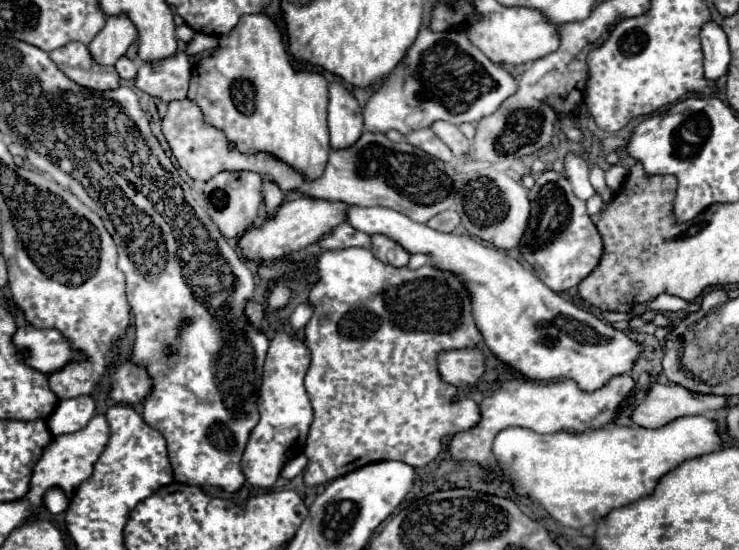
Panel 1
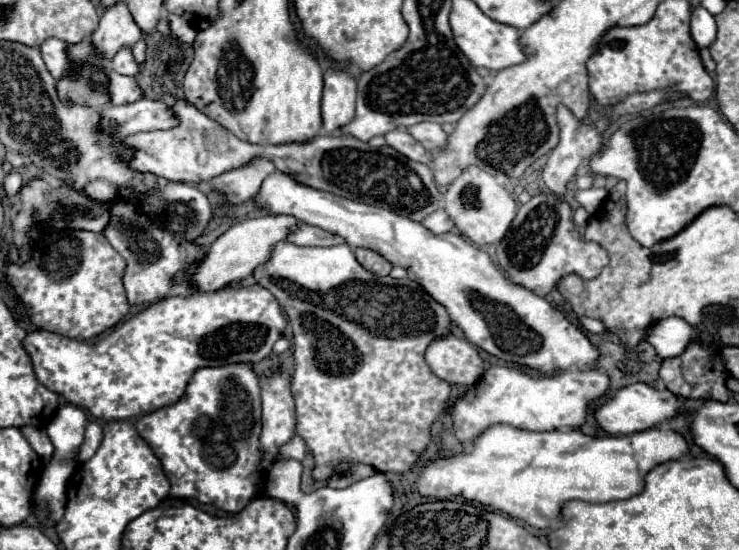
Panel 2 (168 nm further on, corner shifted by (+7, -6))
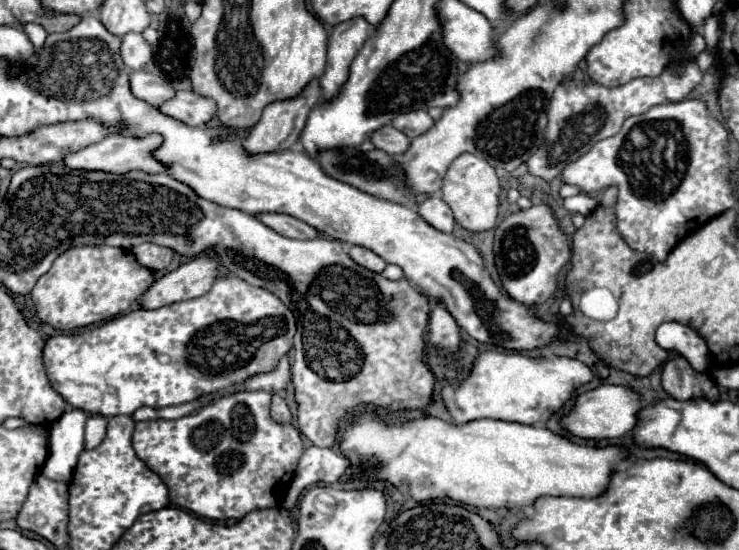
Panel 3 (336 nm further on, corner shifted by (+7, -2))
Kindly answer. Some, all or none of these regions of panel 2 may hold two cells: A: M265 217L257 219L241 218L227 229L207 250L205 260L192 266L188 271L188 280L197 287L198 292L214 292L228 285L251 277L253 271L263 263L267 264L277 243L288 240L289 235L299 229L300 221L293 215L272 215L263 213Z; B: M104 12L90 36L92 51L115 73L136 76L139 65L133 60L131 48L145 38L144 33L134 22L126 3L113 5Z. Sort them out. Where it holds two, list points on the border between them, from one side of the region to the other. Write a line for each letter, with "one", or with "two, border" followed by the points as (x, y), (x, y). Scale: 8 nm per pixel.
A: one
B: two, border (130, 48), (124, 46), (107, 63)

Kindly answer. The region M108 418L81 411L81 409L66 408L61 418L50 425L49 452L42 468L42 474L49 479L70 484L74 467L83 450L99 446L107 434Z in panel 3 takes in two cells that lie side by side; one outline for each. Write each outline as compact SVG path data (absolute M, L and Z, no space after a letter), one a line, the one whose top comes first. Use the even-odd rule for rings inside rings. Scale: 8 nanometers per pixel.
M66 408L61 418L50 425L49 452L42 474L49 479L70 484L78 457L84 450L84 430L89 414Z
M90 414L84 430L84 450L99 446L107 434L108 418Z

